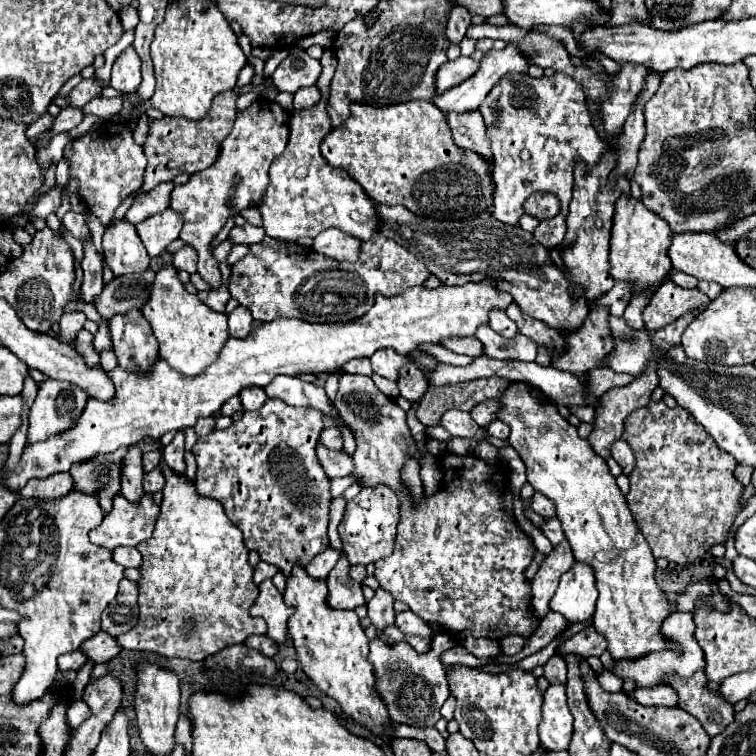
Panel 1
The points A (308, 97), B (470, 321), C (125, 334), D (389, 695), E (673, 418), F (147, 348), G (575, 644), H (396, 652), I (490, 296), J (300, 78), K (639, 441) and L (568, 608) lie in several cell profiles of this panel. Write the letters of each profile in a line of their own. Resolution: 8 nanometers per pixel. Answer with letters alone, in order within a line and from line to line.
A
B I
C F
D H
E K
G
J
L

